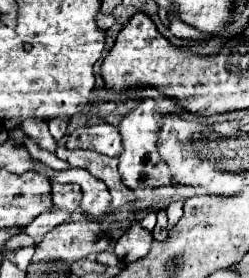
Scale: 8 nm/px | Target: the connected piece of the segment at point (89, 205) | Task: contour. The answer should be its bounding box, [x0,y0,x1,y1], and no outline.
[33,161,111,219]

